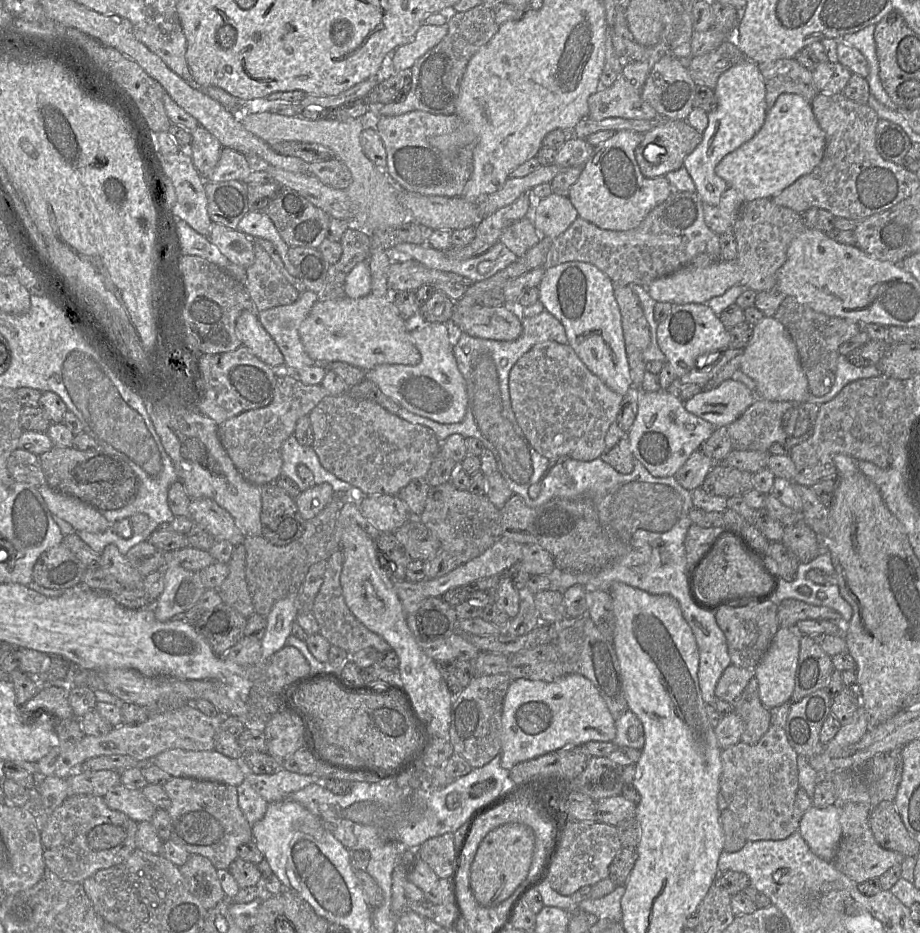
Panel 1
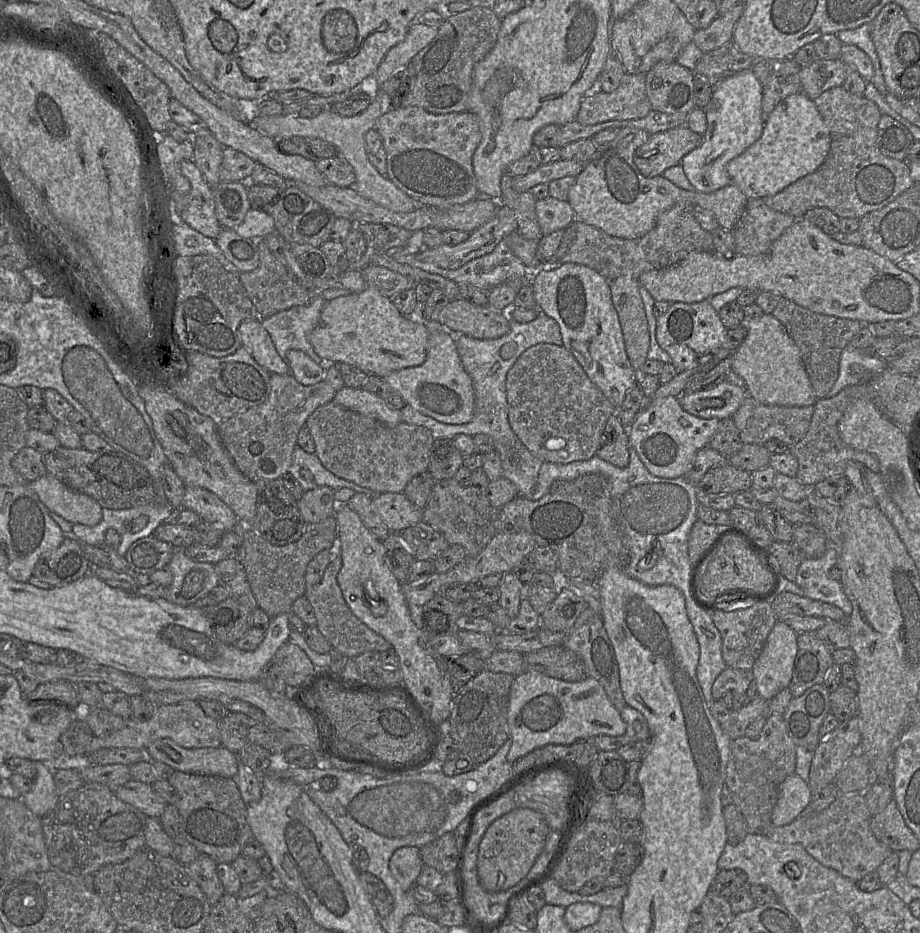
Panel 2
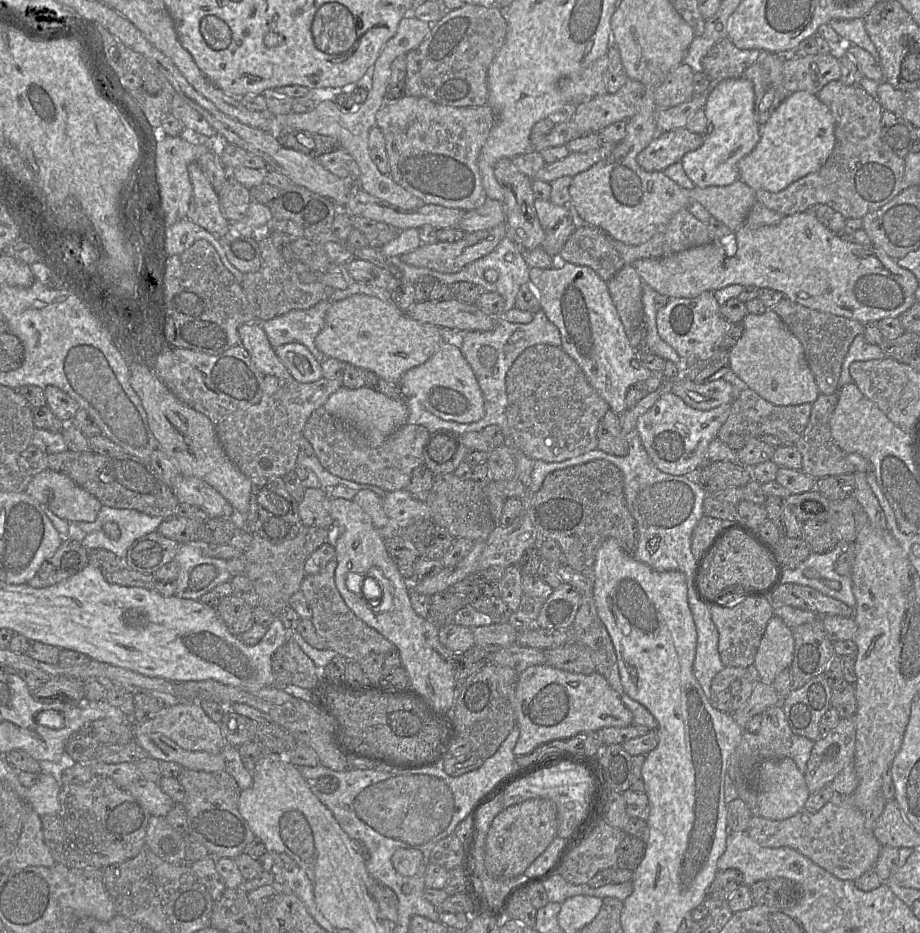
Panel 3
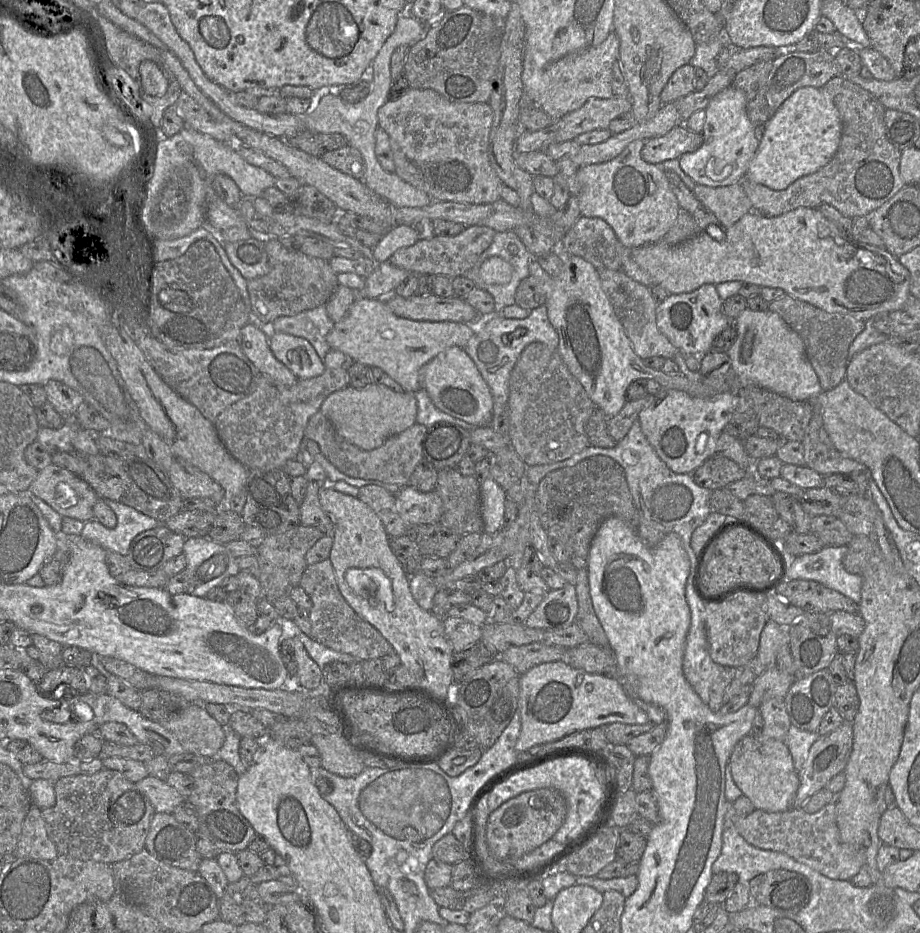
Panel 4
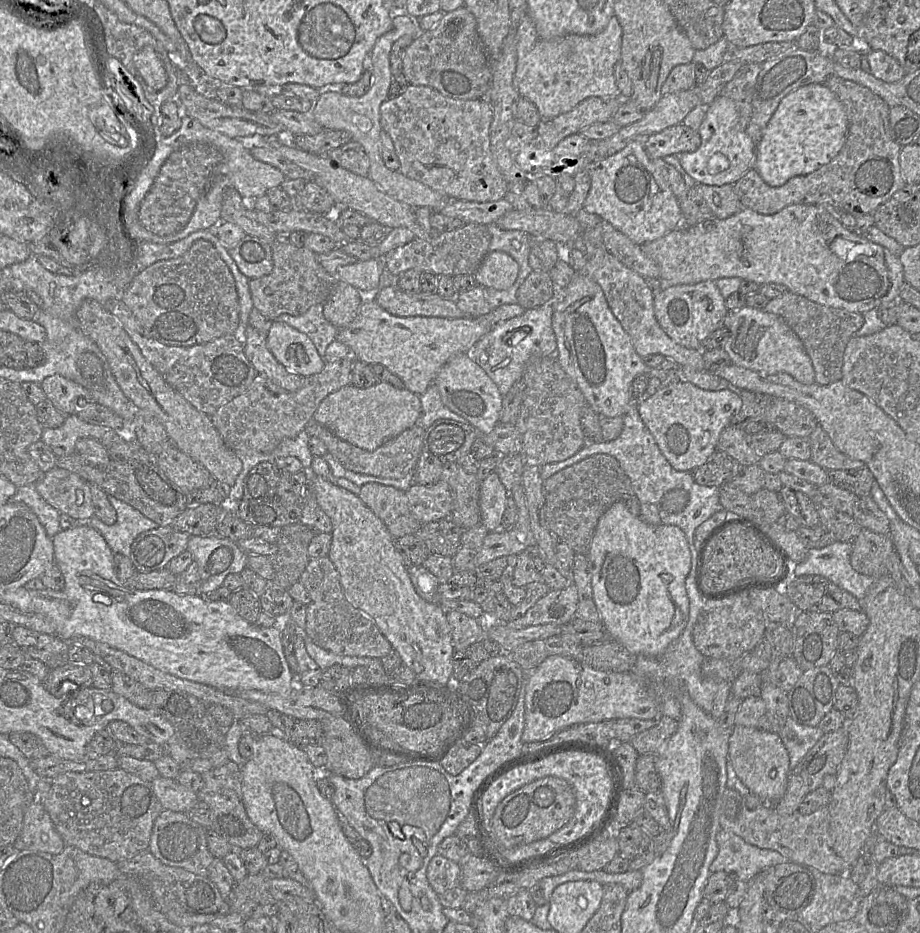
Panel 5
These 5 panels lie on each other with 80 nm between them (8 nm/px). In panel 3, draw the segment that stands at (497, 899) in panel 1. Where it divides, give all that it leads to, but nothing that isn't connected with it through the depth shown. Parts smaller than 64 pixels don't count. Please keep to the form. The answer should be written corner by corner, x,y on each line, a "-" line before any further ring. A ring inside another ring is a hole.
543,798
528,799
504,808
492,821
485,845
485,867
496,880
508,880
522,875
555,838
557,832
556,805

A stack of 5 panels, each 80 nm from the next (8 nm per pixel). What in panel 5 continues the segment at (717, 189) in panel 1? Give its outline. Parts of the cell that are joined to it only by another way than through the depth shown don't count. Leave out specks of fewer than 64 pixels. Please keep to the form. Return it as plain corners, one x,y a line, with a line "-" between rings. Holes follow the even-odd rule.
718,95
713,100
707,107
698,132
701,145
696,151
672,154
678,156
682,168
696,182
709,186
734,185
754,167
757,145
742,129
739,112
731,98

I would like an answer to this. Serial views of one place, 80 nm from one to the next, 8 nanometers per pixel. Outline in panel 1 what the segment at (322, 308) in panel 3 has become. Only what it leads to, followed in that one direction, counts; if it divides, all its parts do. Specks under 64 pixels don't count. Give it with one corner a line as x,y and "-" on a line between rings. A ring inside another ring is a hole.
305,290
292,304
258,311
258,319
276,342
284,357
284,370
289,375
295,375
301,368
316,363
304,350
299,328
317,301
317,293

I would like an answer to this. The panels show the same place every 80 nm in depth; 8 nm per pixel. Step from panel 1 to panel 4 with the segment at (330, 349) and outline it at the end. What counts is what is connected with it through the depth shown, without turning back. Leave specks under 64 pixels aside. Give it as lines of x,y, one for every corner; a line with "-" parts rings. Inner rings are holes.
359,296
344,318
334,324
326,340
331,349
344,353
353,362
382,369
404,392
415,393
421,389
420,369
449,347
465,347
477,326
460,322
416,321
398,317
385,301

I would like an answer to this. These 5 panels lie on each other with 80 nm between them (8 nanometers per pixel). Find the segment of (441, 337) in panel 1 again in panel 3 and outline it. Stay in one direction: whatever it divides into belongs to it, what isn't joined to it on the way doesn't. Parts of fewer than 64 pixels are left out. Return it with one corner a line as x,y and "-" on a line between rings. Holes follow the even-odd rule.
455,340
443,342
425,363
406,371
398,385
404,398
415,398
427,411
443,420
473,423
484,417
481,388

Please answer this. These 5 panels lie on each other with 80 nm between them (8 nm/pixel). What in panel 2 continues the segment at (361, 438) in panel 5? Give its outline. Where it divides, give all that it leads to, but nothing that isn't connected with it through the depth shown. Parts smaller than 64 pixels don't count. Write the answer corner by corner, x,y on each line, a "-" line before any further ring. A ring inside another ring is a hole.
344,386
335,393
333,403
375,419
388,427
402,422
401,411
389,406
382,398
362,388

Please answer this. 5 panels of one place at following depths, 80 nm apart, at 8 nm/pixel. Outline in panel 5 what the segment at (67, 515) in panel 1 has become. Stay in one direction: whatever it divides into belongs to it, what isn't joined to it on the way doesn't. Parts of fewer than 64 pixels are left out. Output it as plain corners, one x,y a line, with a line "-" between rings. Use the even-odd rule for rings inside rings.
55,467
35,484
40,496
59,513
81,521
94,516
90,484
79,475

